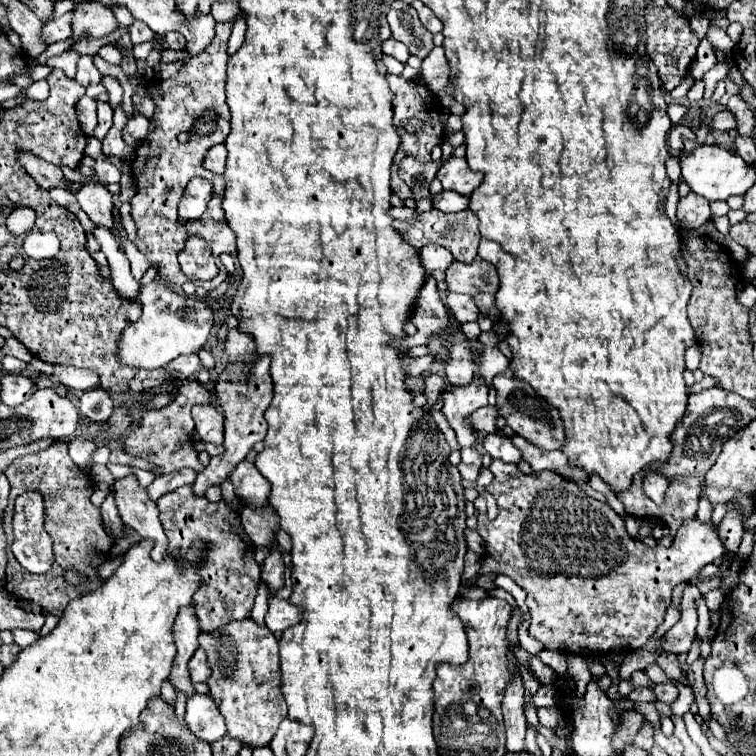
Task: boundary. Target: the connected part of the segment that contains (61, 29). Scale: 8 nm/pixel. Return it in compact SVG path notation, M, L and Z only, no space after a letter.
M68 11L62 17L50 21L48 25L44 25L44 39L48 43L64 41L68 37L72 37L72 11Z

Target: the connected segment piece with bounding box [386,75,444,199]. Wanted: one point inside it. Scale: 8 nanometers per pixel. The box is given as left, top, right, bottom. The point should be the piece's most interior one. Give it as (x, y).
(416, 117)

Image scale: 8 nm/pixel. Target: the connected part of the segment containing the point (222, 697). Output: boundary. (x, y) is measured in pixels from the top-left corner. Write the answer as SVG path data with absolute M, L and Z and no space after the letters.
M244 619L234 623L234 637L228 635L228 629L226 633L220 633L220 637L204 637L202 633L200 645L208 653L208 665L212 669L208 687L214 703L226 719L228 735L240 737L244 745L254 749L268 745L280 721L286 717L286 701L280 691L282 679L278 641L274 639L272 631L256 625L252 619Z

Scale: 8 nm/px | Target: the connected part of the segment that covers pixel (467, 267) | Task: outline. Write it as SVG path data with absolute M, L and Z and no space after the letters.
M476 257L472 263L460 263L454 261L446 269L446 285L452 293L496 293L498 291L498 273L496 267L480 257Z

